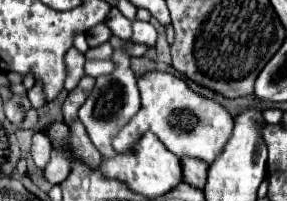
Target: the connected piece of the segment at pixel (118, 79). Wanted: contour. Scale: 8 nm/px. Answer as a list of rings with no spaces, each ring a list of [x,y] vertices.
[[[115,50],[113,62],[117,62],[117,70],[109,76],[105,76],[105,106],[103,110],[79,110],[79,120],[87,128],[87,134],[95,148],[101,152],[103,158],[115,158],[117,152],[113,148],[113,138],[125,126],[139,110],[139,88],[137,88],[137,78],[129,68],[129,54],[123,50]]]

